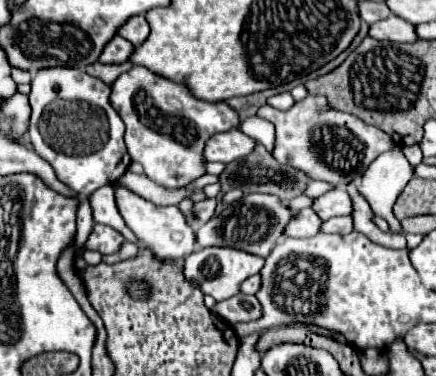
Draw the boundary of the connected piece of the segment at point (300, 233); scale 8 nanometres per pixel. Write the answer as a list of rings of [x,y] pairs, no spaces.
[[[304,208],[304,210],[300,210],[300,212],[290,220],[290,224],[288,224],[286,230],[284,230],[284,236],[310,238],[310,236],[316,236],[316,234],[320,232],[320,226],[322,226],[320,216],[318,216],[312,208]]]

